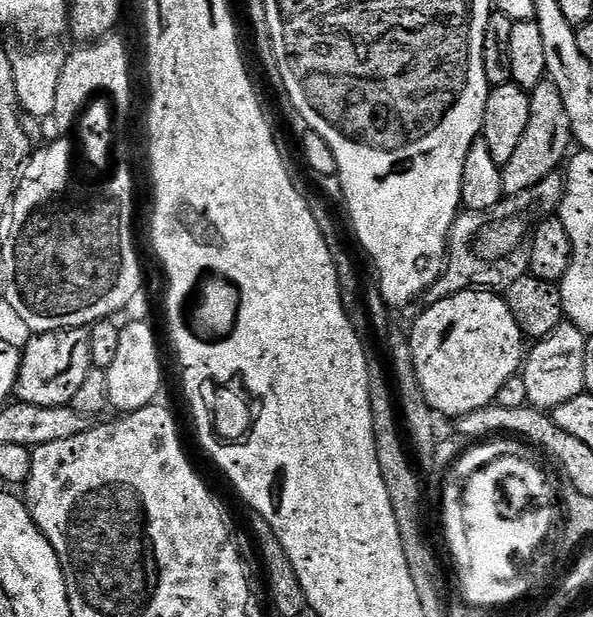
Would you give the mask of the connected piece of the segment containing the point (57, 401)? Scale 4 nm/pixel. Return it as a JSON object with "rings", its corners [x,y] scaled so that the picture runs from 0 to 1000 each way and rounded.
{"rings":[[[113,533],[110,540],[67,540],[40,559],[37,598],[30,605],[27,643],[39,656],[101,660],[118,656],[155,603],[159,583],[145,533]]]}

